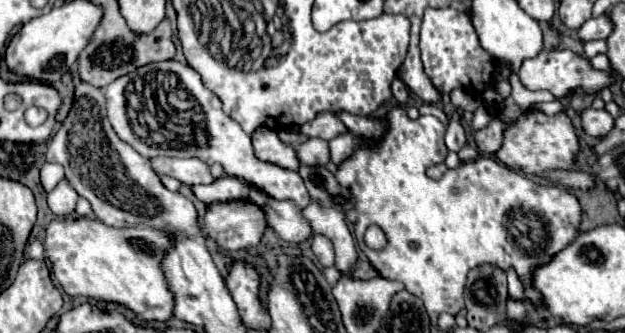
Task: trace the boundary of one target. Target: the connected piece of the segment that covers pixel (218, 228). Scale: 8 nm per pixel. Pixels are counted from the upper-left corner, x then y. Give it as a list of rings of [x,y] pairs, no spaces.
[[[239,199],[207,205],[205,233],[223,251],[241,251],[259,245],[265,231],[265,213],[259,205]]]

